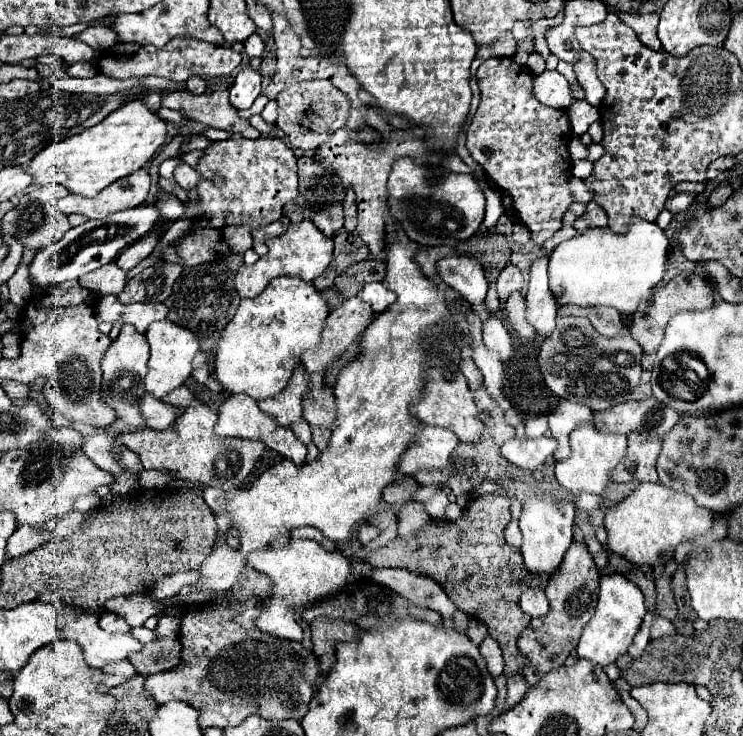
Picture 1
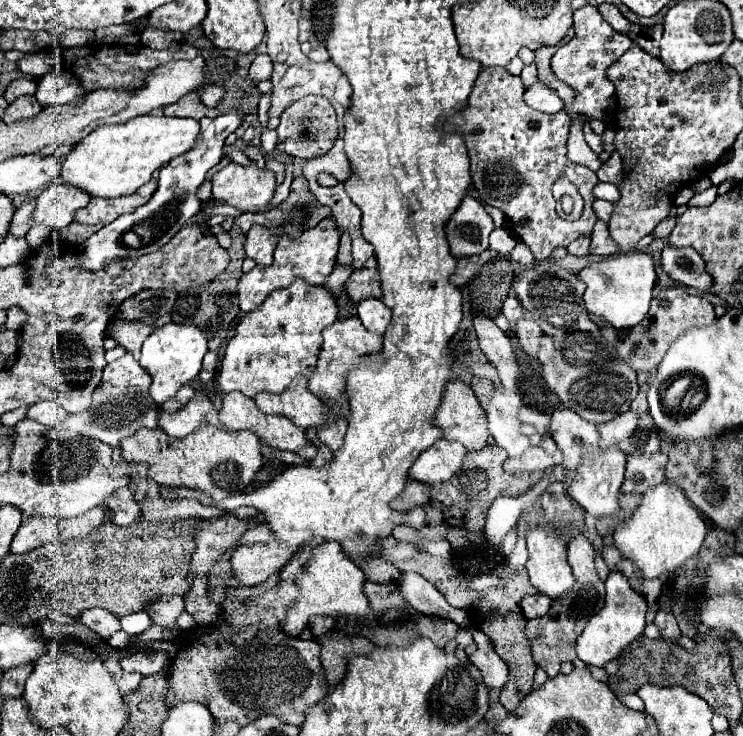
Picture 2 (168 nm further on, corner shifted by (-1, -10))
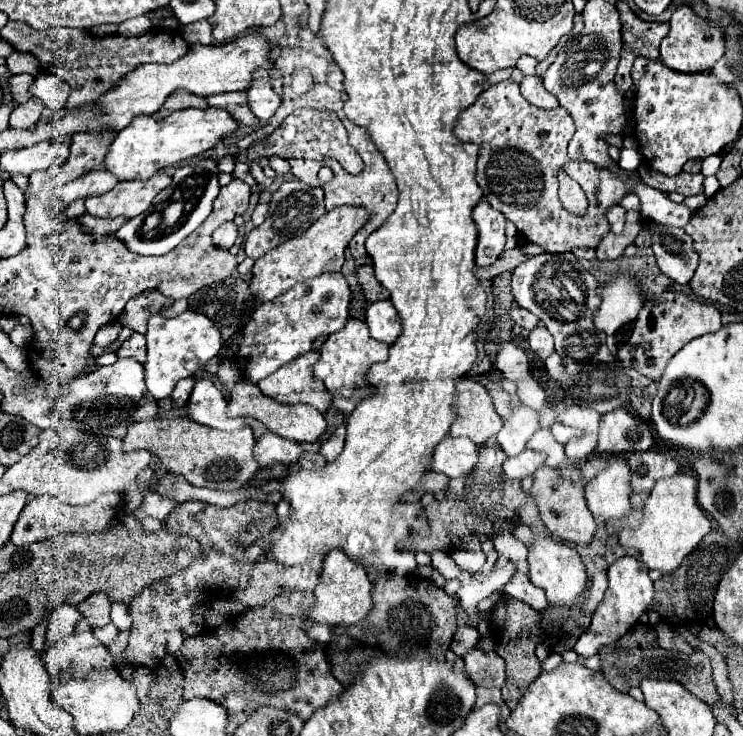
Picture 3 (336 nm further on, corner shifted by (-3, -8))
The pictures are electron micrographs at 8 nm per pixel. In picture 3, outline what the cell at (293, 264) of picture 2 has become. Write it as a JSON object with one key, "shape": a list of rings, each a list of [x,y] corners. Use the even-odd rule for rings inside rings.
{"shape":[[[350,205],[336,207],[324,213],[304,233],[280,243],[276,249],[266,253],[266,257],[260,257],[254,263],[252,279],[250,279],[252,295],[258,301],[270,301],[286,293],[300,281],[306,281],[326,271],[340,271],[340,267],[344,265],[344,249],[348,247],[352,235],[364,225],[366,219],[368,219],[368,213],[364,209],[350,207]]]}

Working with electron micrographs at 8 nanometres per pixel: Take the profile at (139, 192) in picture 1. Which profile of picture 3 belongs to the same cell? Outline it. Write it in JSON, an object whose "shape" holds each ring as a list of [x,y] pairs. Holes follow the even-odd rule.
{"shape":[[[156,173],[148,181],[120,181],[108,193],[86,199],[86,213],[94,217],[136,217],[146,211],[152,199],[170,185],[170,175]]]}

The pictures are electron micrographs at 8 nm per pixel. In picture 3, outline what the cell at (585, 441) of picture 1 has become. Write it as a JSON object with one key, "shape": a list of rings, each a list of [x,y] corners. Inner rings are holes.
{"shape":[[[606,455],[606,469],[586,483],[586,501],[594,517],[620,519],[630,511],[630,467],[624,457]]]}

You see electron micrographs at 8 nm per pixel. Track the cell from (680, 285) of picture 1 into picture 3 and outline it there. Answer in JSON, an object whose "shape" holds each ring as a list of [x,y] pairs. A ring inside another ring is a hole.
{"shape":[[[666,291],[660,297],[654,297],[644,303],[642,311],[638,313],[638,319],[634,323],[634,331],[630,335],[630,341],[622,345],[618,351],[618,359],[624,367],[632,367],[644,377],[650,377],[658,381],[662,375],[668,359],[682,349],[690,339],[702,335],[702,333],[714,333],[722,327],[720,311],[712,303],[700,303],[696,299],[690,299],[684,293]]]}

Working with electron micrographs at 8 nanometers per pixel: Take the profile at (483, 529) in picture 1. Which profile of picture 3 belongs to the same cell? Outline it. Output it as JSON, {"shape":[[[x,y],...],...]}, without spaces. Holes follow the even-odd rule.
{"shape":[[[502,595],[490,611],[490,637],[496,641],[494,651],[506,661],[506,683],[502,687],[504,703],[514,709],[528,685],[542,673],[540,661],[536,659],[534,649],[544,641],[544,631],[540,631],[540,613],[530,609],[526,603],[518,599],[510,599]]]}

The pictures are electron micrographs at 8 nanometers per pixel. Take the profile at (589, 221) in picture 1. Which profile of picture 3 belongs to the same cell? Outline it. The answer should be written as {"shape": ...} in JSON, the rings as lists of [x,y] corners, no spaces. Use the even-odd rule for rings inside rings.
{"shape":[[[628,211],[628,223],[624,227],[624,231],[620,235],[614,235],[614,233],[608,233],[604,235],[604,241],[598,243],[596,247],[596,257],[598,259],[616,259],[624,253],[624,249],[634,243],[636,235],[640,233],[642,229],[642,217],[638,211]]]}

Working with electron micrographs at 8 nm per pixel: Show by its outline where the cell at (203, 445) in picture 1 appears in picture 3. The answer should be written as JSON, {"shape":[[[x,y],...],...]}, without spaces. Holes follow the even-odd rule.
{"shape":[[[168,417],[132,423],[124,439],[126,451],[146,449],[158,457],[156,477],[164,473],[182,475],[194,487],[208,487],[216,491],[236,491],[244,487],[250,477],[258,471],[258,461],[254,459],[254,433],[250,427],[240,431],[218,431],[210,427],[198,427],[188,417]]]}

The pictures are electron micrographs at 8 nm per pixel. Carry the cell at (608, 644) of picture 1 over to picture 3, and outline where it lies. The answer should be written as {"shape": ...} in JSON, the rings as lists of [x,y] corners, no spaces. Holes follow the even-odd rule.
{"shape":[[[626,555],[626,557],[618,559],[618,561],[614,561],[608,567],[608,589],[606,589],[606,595],[604,595],[602,603],[596,607],[590,627],[582,633],[582,637],[574,645],[574,651],[578,655],[582,655],[582,657],[592,657],[592,655],[598,655],[600,647],[616,643],[622,635],[628,633],[628,629],[632,625],[636,625],[638,617],[648,609],[652,597],[654,597],[652,579],[648,577],[648,573],[640,567],[640,563],[634,557]]]}

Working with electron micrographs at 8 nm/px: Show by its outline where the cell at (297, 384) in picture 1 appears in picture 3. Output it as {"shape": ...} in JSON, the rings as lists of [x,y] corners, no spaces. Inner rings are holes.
{"shape":[[[314,351],[290,361],[270,377],[262,379],[258,383],[260,391],[282,405],[306,403],[320,413],[326,413],[332,405],[332,397],[326,393],[326,387],[322,387],[322,381],[316,381],[312,375],[312,367],[318,357],[320,353]]]}

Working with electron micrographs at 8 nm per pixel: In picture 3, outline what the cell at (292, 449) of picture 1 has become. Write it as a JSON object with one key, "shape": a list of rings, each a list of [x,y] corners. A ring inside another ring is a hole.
{"shape":[[[238,381],[232,391],[230,391],[230,401],[228,401],[228,417],[254,417],[262,421],[268,431],[296,441],[296,443],[314,443],[326,429],[324,415],[318,413],[310,405],[280,405],[276,401],[270,401],[266,395],[256,385],[250,385],[248,381]]]}

